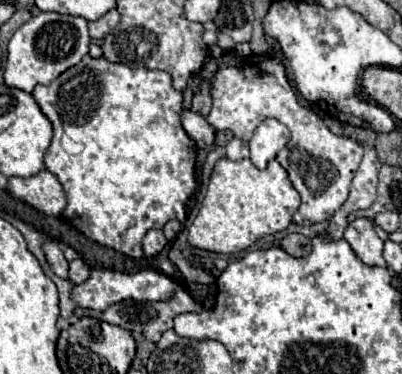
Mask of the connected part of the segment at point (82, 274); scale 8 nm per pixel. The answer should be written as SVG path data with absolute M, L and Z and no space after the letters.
M72 260L70 262L70 280L74 284L82 284L90 276L90 266L84 260Z

